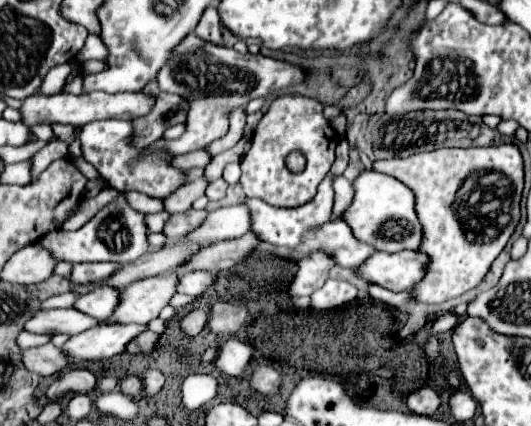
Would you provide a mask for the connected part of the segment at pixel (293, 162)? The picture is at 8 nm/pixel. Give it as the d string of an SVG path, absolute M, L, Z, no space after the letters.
M298 150L292 152L292 154L288 154L286 166L288 166L292 172L302 172L302 170L306 168L306 158L304 158L304 154L298 152Z

